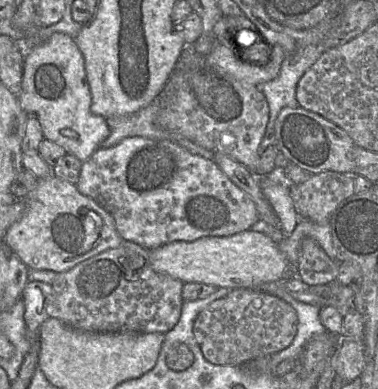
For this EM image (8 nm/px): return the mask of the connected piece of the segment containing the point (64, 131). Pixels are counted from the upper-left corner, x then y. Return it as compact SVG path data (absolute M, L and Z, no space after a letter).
M54 33L47 41L25 51L23 81L18 96L21 108L40 122L44 139L52 141L86 161L109 136L107 119L91 112L91 92L85 72L85 60L75 39Z

